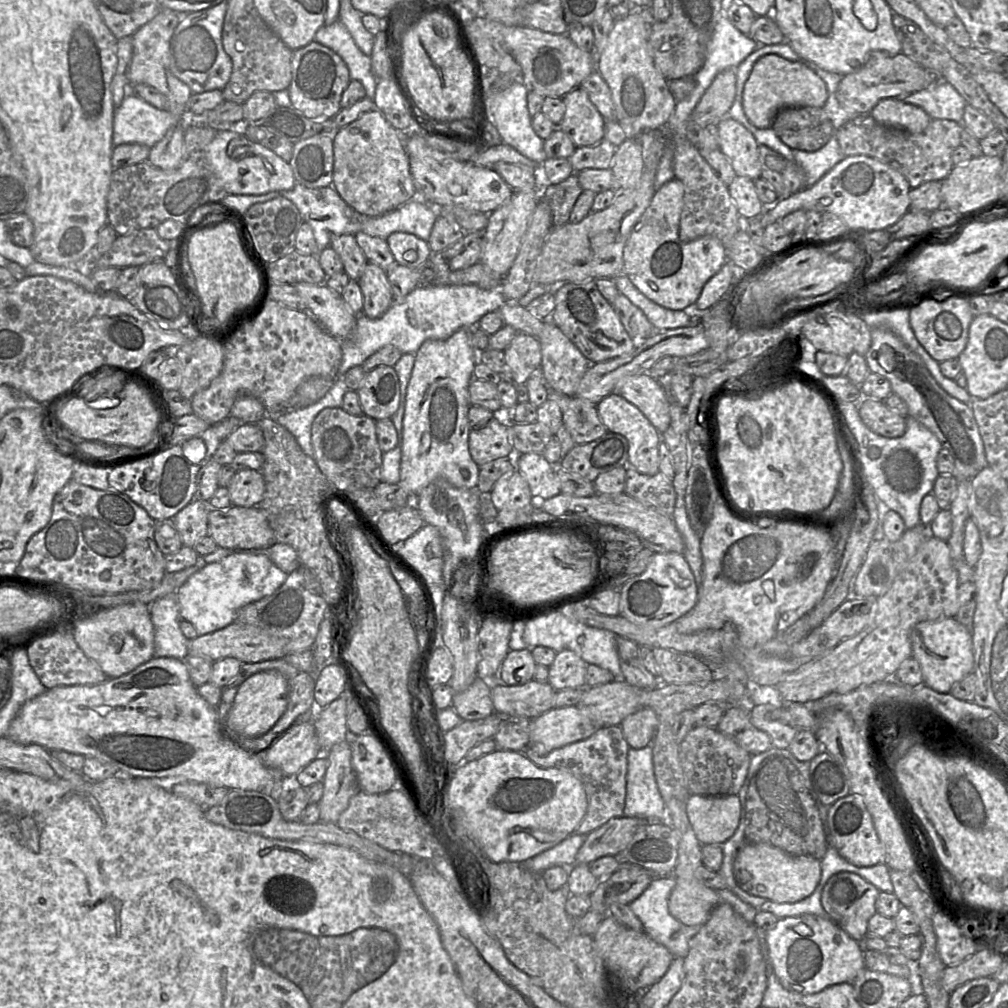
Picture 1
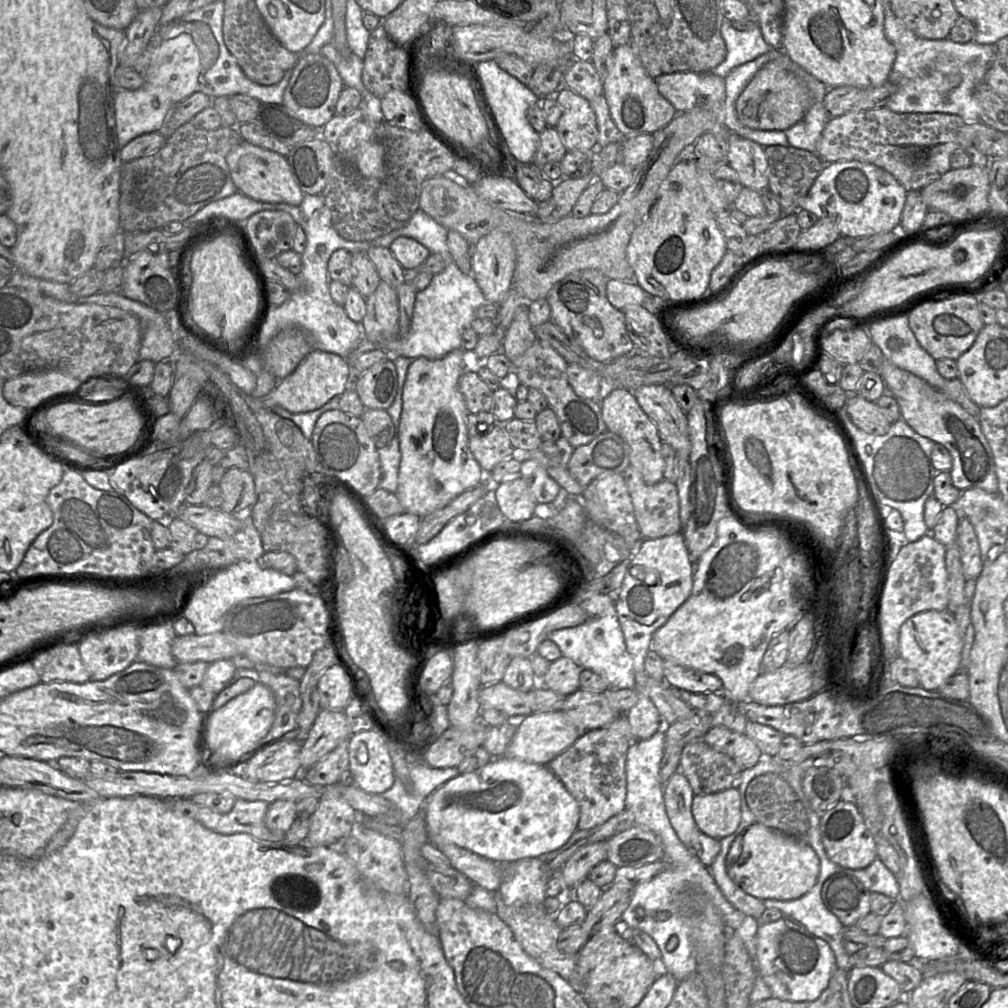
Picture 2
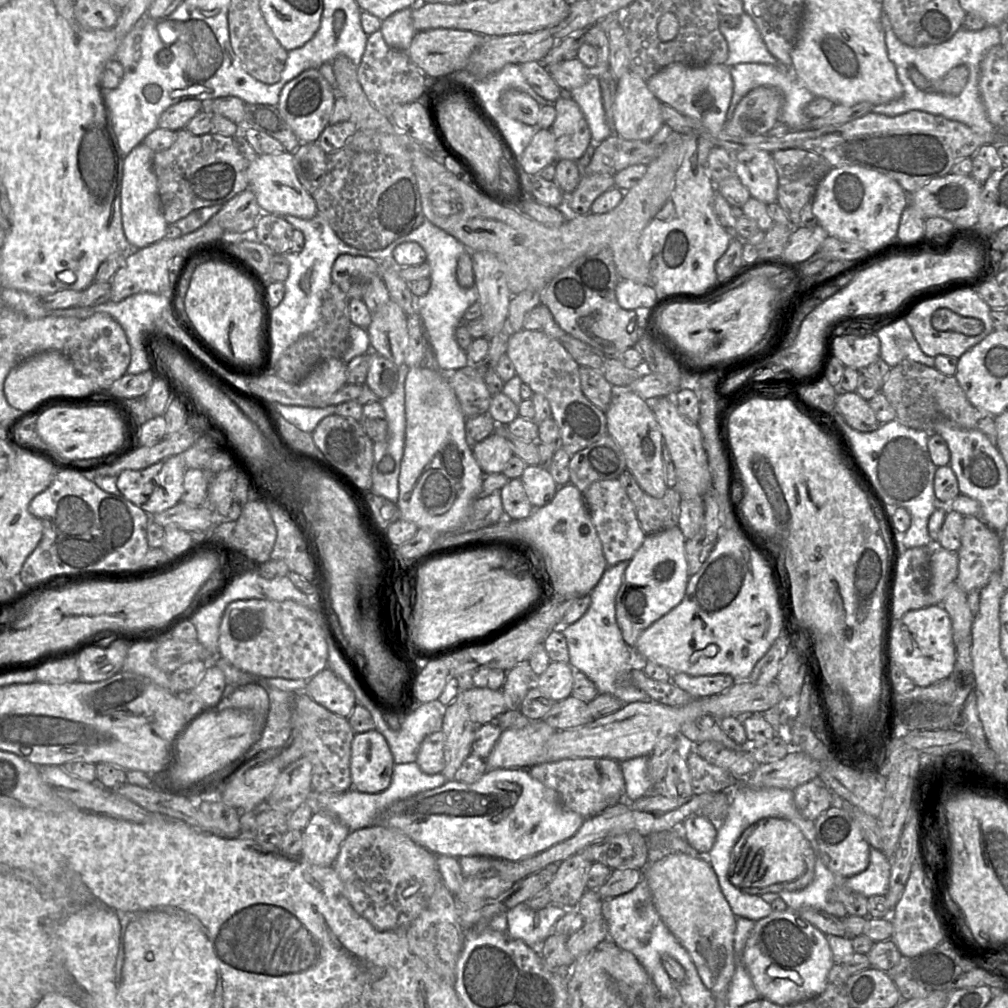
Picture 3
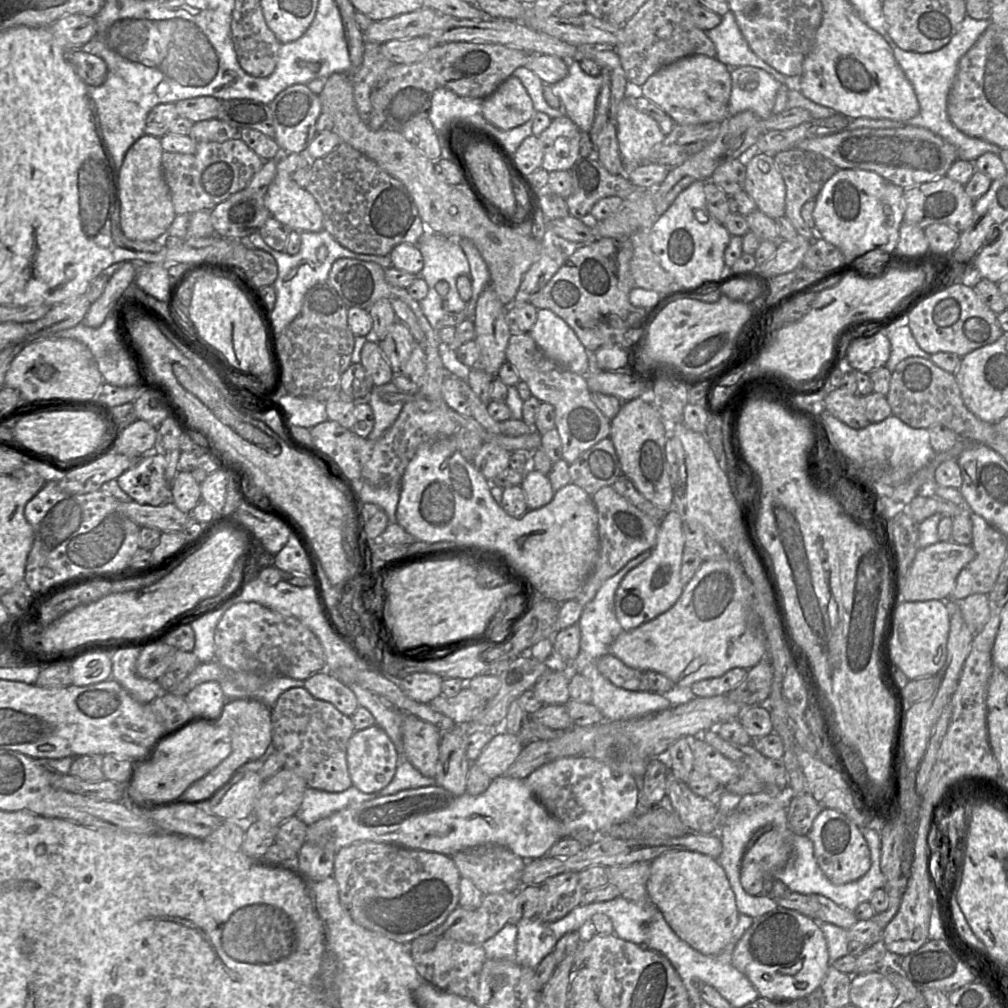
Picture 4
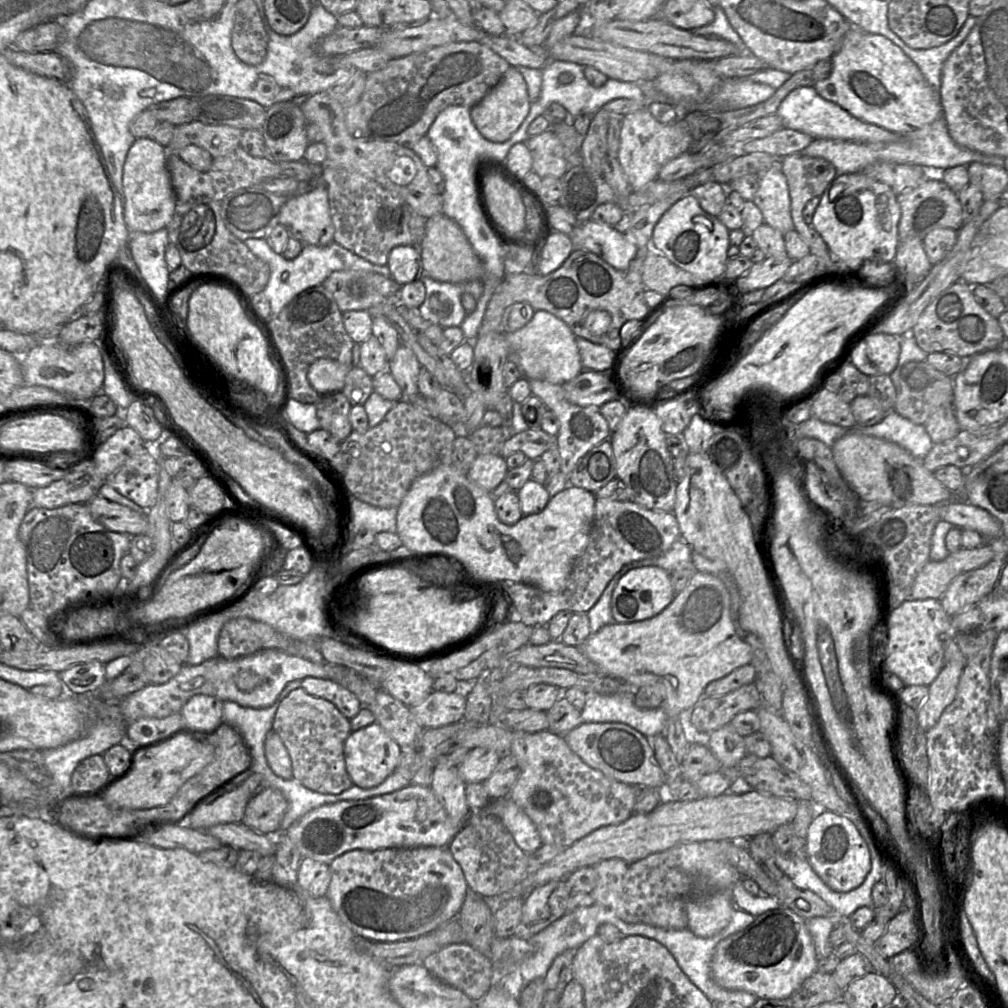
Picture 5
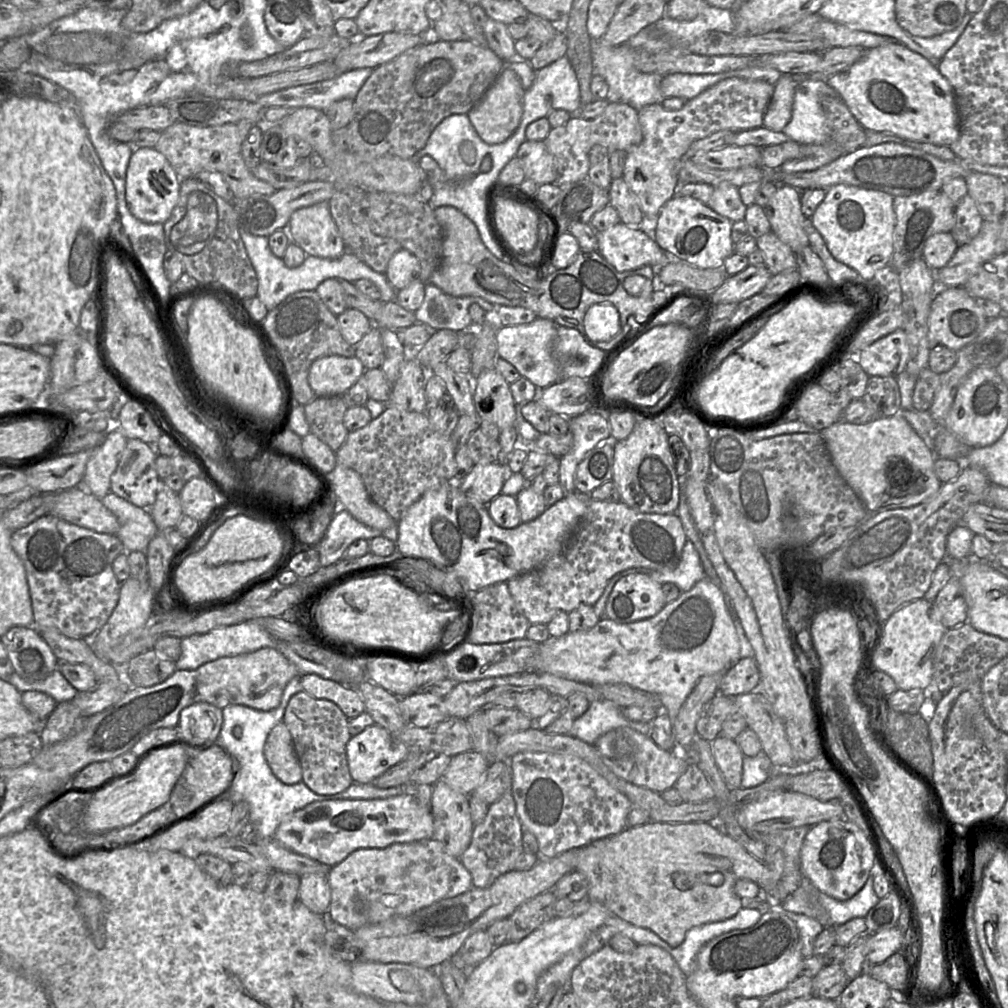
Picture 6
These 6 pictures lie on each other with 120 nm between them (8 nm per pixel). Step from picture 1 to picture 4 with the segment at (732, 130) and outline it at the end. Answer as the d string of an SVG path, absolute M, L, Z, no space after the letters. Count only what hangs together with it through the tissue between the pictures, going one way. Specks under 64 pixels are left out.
M757 152L748 160L744 190L768 217L785 216L786 186L772 155Z

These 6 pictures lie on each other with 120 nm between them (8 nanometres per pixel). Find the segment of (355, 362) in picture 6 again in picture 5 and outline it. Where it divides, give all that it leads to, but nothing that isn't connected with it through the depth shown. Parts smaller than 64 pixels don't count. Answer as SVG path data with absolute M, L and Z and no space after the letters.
M320 358L310 365L307 379L320 396L326 396L341 392L351 368L334 360Z

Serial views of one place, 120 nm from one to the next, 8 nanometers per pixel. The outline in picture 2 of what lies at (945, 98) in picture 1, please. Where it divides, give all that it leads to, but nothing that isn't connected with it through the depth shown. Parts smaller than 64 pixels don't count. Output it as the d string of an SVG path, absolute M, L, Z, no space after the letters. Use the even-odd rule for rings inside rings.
M884 7L884 33L896 50L896 59L888 81L895 87L886 108L896 113L945 113L960 116L966 123L982 121L982 107L974 97L974 89L985 81L986 71L993 62L995 45L978 44L974 40L957 43L949 38L924 39L916 36L899 20L890 7ZM960 74L962 81L944 101L938 87L946 75Z

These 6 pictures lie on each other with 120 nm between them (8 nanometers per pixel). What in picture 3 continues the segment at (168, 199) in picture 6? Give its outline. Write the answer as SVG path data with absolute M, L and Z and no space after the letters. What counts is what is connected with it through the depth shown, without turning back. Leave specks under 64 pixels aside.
M143 143L136 145L123 160L121 219L124 235L134 248L143 248L165 237L166 222L159 200L157 177L152 162L154 151Z

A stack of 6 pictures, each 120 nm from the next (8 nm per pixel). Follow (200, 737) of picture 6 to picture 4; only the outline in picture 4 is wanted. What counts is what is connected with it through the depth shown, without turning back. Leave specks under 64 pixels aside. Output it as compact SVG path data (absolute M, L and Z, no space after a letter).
M216 680L197 685L185 698L194 713L192 717L206 721L218 720L226 703L221 684Z

